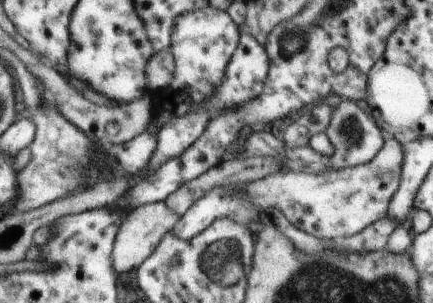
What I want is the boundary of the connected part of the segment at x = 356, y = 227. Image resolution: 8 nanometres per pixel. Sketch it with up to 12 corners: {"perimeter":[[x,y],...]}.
{"perimeter":[[395,137],[370,163],[279,171],[238,188],[320,240],[388,216],[405,151]]}

